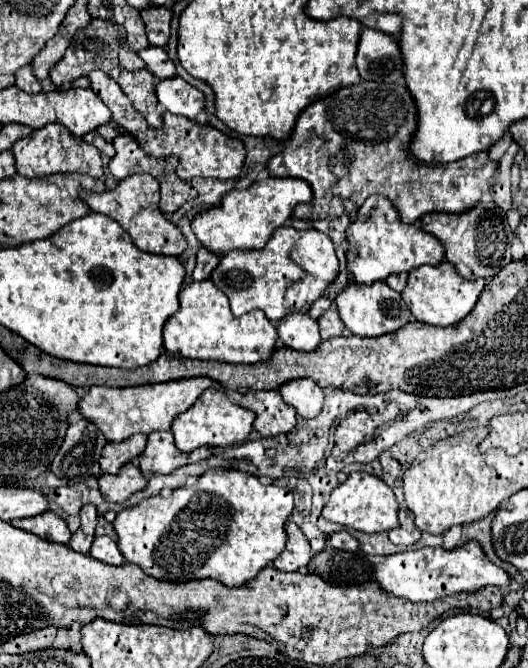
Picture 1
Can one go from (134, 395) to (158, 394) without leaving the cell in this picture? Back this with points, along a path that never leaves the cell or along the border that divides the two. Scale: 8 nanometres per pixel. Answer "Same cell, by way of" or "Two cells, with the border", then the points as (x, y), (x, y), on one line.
Same cell, by way of (146, 395)

